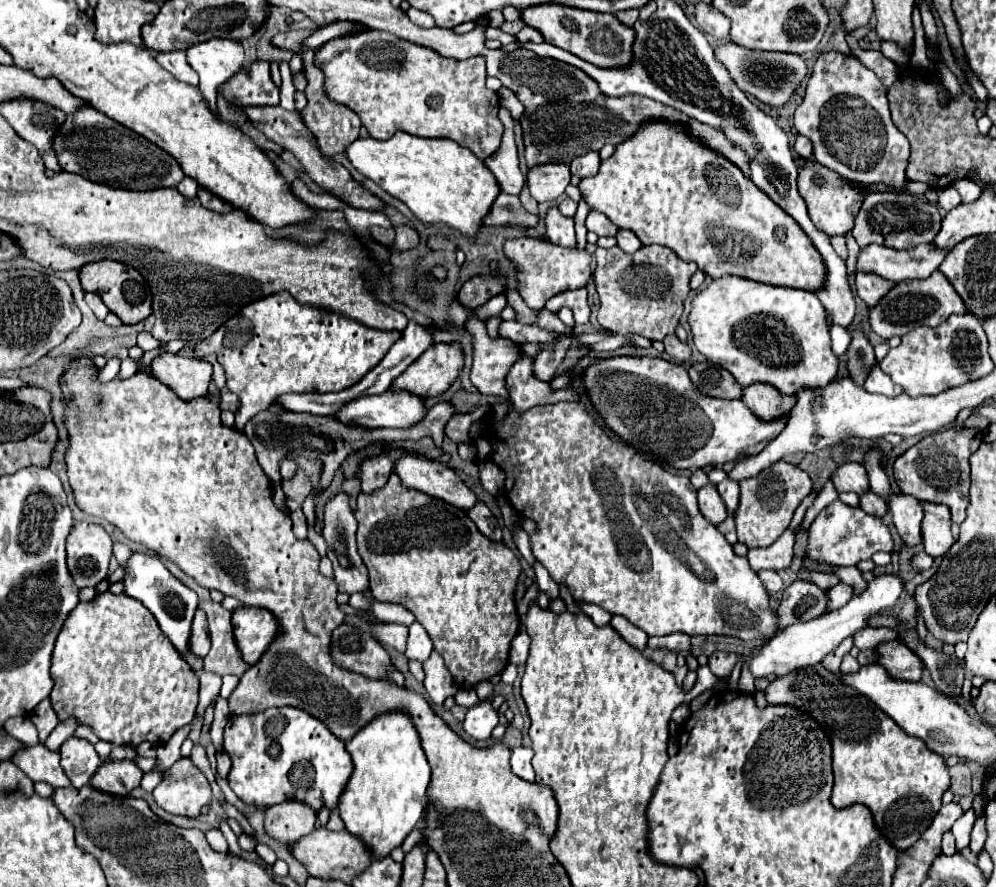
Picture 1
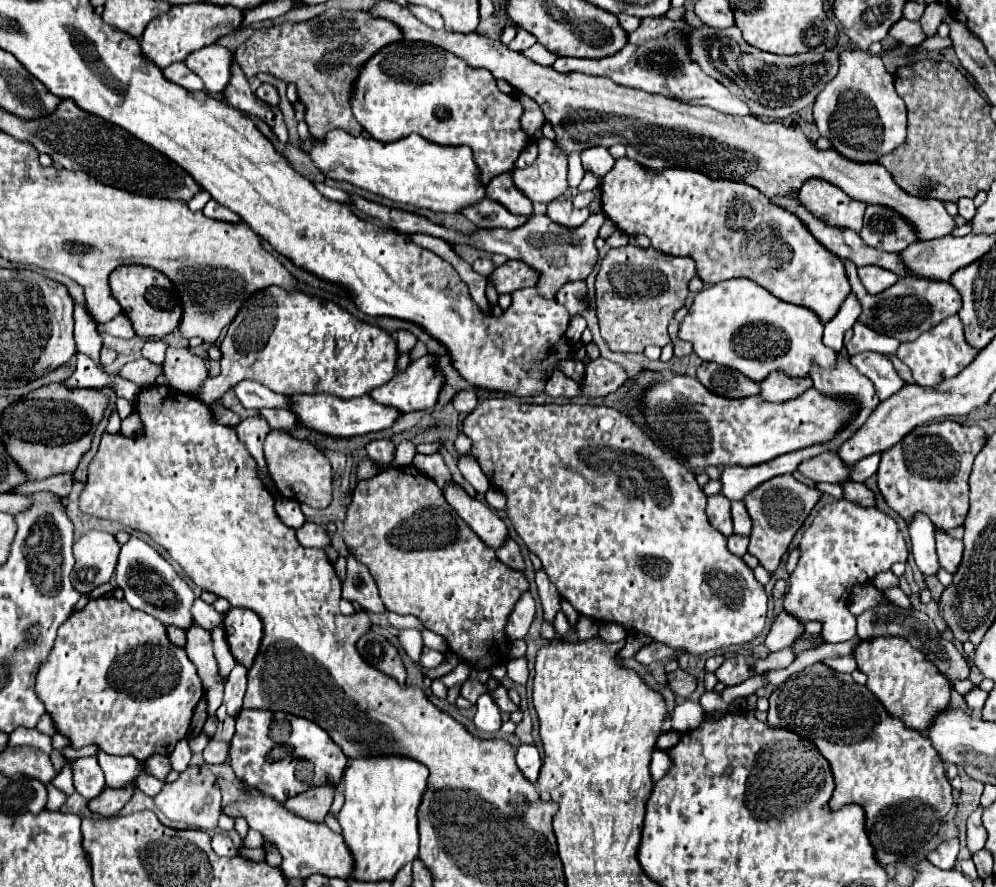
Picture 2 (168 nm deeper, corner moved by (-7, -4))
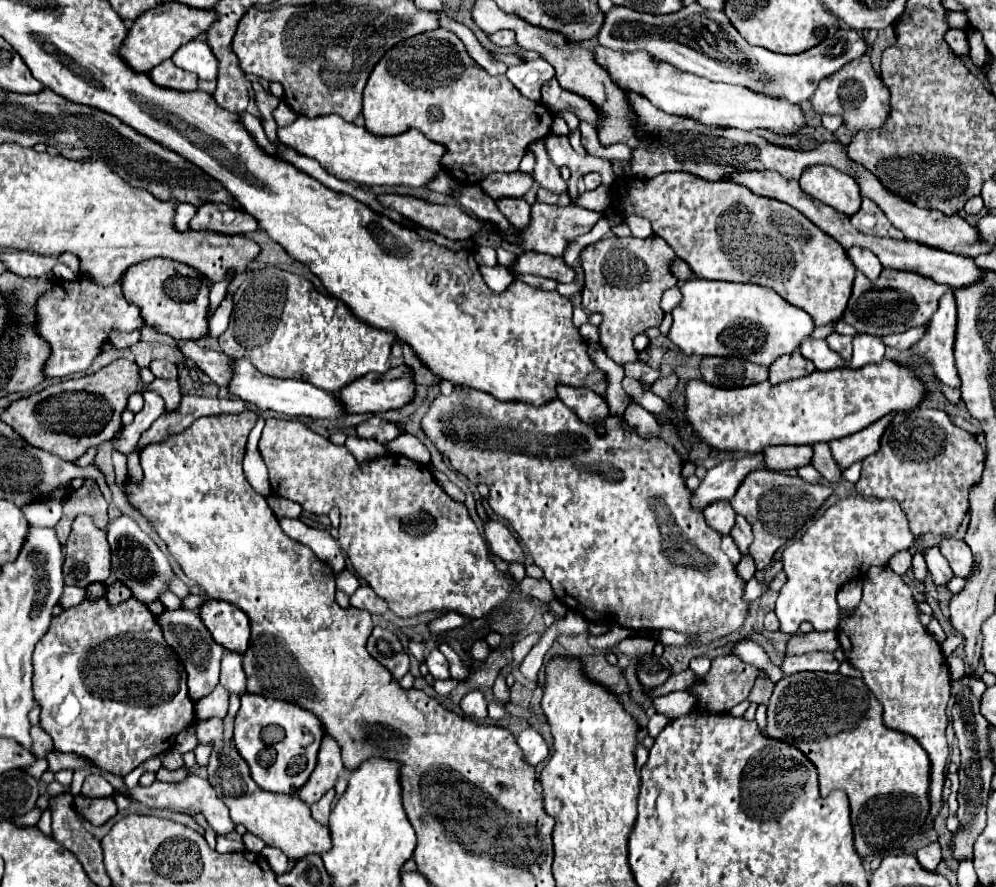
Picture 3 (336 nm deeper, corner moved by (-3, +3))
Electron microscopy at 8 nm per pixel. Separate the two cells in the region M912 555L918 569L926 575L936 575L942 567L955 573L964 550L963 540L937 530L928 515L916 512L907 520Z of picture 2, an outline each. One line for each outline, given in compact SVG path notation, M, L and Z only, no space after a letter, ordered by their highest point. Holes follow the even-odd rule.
M916 512L907 520L912 555L918 569L926 575L936 575L941 569L935 546L935 527L928 515Z
M935 530L935 546L940 567L955 573L964 550L963 540L951 537L947 531Z

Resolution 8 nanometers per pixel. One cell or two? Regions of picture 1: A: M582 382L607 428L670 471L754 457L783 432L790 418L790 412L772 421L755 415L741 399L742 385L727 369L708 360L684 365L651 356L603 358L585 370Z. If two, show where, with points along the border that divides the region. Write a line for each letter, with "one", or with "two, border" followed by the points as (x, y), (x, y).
A: two, border (687, 365), (690, 381), (701, 393), (717, 398), (740, 399)

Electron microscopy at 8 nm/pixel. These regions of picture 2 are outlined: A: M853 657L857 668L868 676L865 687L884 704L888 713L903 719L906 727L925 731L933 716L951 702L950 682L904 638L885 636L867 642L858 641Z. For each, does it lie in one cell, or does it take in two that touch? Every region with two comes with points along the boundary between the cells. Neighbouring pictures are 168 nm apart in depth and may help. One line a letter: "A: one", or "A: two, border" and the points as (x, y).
A: one

